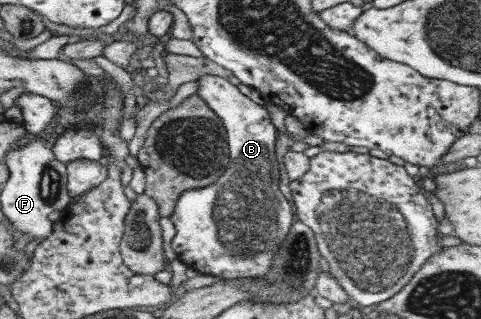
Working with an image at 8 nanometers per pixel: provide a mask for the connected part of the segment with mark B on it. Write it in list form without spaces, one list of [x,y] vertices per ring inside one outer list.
[[[214,74],[206,75],[196,81],[198,94],[212,107],[227,128],[231,165],[227,173],[216,184],[206,188],[188,190],[178,197],[177,207],[170,217],[176,224],[176,238],[173,247],[183,263],[200,273],[211,274],[224,280],[239,277],[263,277],[274,267],[274,257],[281,244],[288,237],[292,225],[298,220],[294,215],[292,203],[280,191],[280,166],[276,141],[278,129],[272,123],[270,111],[254,103],[244,95],[233,82]]]

